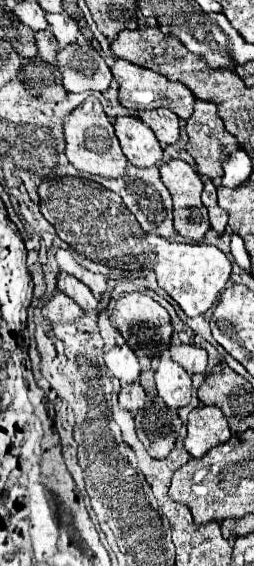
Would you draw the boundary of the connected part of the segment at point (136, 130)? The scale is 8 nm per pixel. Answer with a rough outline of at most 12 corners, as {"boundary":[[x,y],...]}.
{"boundary":[[137,116],[113,126],[133,166],[149,168],[163,148]]}

